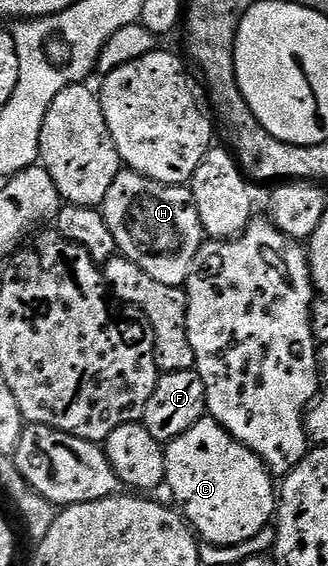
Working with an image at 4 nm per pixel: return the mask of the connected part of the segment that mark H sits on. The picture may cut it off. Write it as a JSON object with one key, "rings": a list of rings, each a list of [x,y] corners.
{"rings":[[[126,168],[112,180],[100,209],[108,228],[112,228],[112,236],[116,236],[121,257],[132,260],[160,284],[185,287],[196,252],[204,241],[200,212],[196,212],[189,185],[160,184]]]}

